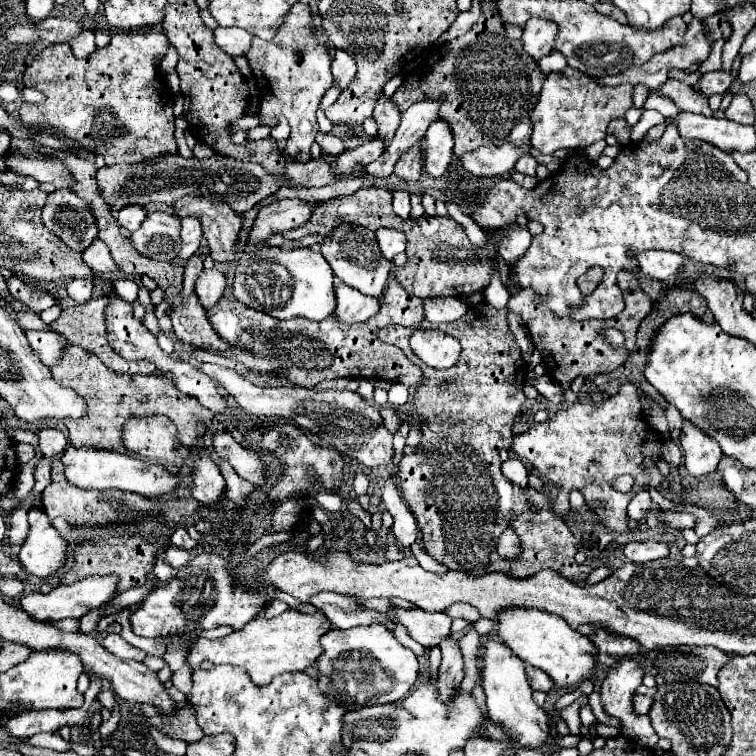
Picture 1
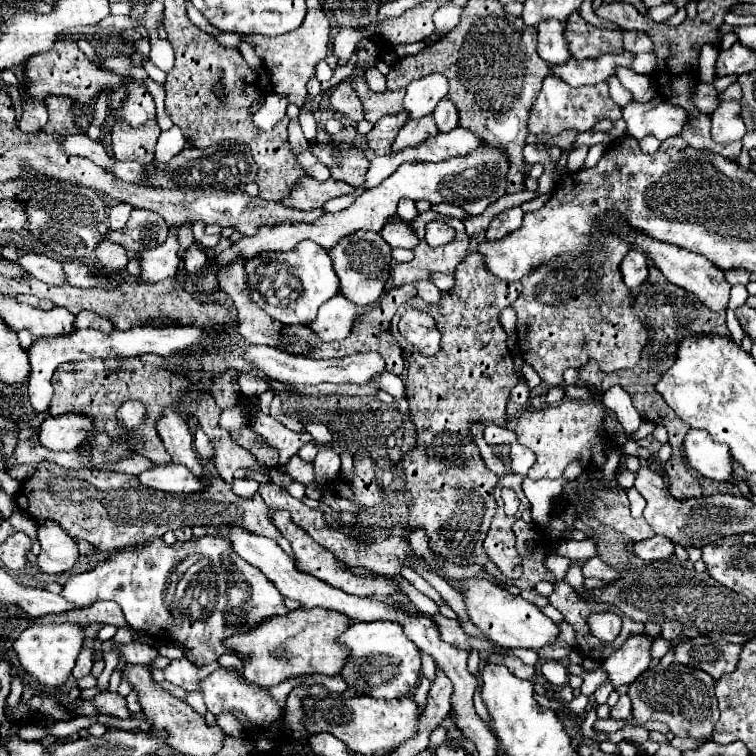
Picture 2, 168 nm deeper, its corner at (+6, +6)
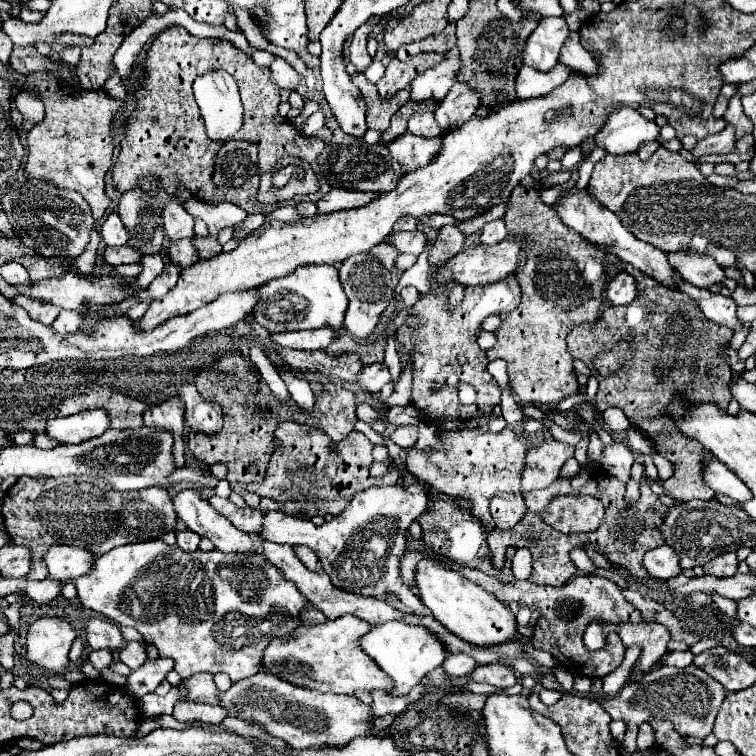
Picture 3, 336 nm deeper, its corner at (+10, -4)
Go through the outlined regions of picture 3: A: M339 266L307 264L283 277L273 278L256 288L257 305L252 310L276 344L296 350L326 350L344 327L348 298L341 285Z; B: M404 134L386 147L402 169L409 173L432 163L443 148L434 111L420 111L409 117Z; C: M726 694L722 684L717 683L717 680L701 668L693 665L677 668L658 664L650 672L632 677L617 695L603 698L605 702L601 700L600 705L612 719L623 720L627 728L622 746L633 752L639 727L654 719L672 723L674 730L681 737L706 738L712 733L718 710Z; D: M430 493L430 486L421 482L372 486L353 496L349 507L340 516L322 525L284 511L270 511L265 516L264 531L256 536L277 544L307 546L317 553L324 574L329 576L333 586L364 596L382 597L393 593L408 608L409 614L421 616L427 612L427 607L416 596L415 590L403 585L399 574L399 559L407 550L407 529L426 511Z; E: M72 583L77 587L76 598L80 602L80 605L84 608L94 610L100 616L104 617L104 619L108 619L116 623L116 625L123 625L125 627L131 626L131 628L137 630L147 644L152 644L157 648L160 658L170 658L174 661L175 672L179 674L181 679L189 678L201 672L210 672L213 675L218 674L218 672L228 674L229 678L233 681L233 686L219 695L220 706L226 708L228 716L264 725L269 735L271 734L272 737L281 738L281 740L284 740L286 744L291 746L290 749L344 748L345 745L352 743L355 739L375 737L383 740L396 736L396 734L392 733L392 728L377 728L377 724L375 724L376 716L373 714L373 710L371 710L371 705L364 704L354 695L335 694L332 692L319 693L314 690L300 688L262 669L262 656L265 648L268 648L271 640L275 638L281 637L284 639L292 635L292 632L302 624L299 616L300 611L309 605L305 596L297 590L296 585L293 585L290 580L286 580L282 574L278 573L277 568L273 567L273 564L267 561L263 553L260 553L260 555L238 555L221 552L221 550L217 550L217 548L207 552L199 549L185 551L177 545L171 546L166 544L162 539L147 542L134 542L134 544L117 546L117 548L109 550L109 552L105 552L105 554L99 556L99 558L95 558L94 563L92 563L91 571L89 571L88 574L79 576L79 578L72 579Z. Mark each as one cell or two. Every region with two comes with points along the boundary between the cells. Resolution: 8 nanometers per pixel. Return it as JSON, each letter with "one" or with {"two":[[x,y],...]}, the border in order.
{"A":{"two":[[337,331],[332,326],[326,324],[315,328],[273,332],[271,334]]},"B":{"two":[[408,131],[421,136],[439,136]]},"C":"one","D":"one","E":{"two":[[262,670],[247,677],[233,683]]}}

